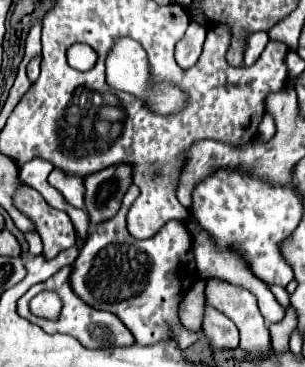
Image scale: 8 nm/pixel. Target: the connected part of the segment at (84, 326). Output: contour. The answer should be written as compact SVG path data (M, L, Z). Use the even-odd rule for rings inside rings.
M67 265L63 269L59 269L51 279L43 281L43 283L37 283L33 285L21 299L19 299L19 315L25 317L27 321L39 325L45 333L49 335L55 335L55 333L67 333L71 337L75 337L83 347L87 349L105 349L105 347L123 347L123 345L133 345L135 339L131 337L131 331L119 321L119 317L115 317L113 313L109 311L99 311L99 309L93 309L91 305L87 305L83 299L79 299L75 295L75 291L71 289L71 283L69 283L69 277L71 277L71 271L73 267ZM45 289L53 289L59 293L61 301L63 301L63 311L61 311L61 317L57 321L49 321L49 319L41 319L41 317L35 317L31 311L29 311L29 301L33 295L45 291Z

